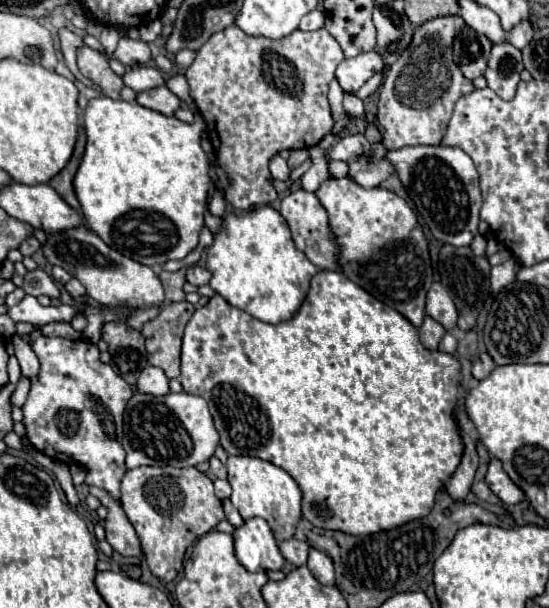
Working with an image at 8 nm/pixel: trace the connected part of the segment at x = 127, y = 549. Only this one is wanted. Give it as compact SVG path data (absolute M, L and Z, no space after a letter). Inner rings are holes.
M90 488L90 494L94 494L102 506L106 506L108 516L106 516L106 540L110 542L110 546L120 552L122 556L136 556L142 558L142 548L140 548L140 540L136 536L134 526L128 522L128 516L124 514L122 506L118 500L114 500L108 492L100 490L100 488Z

